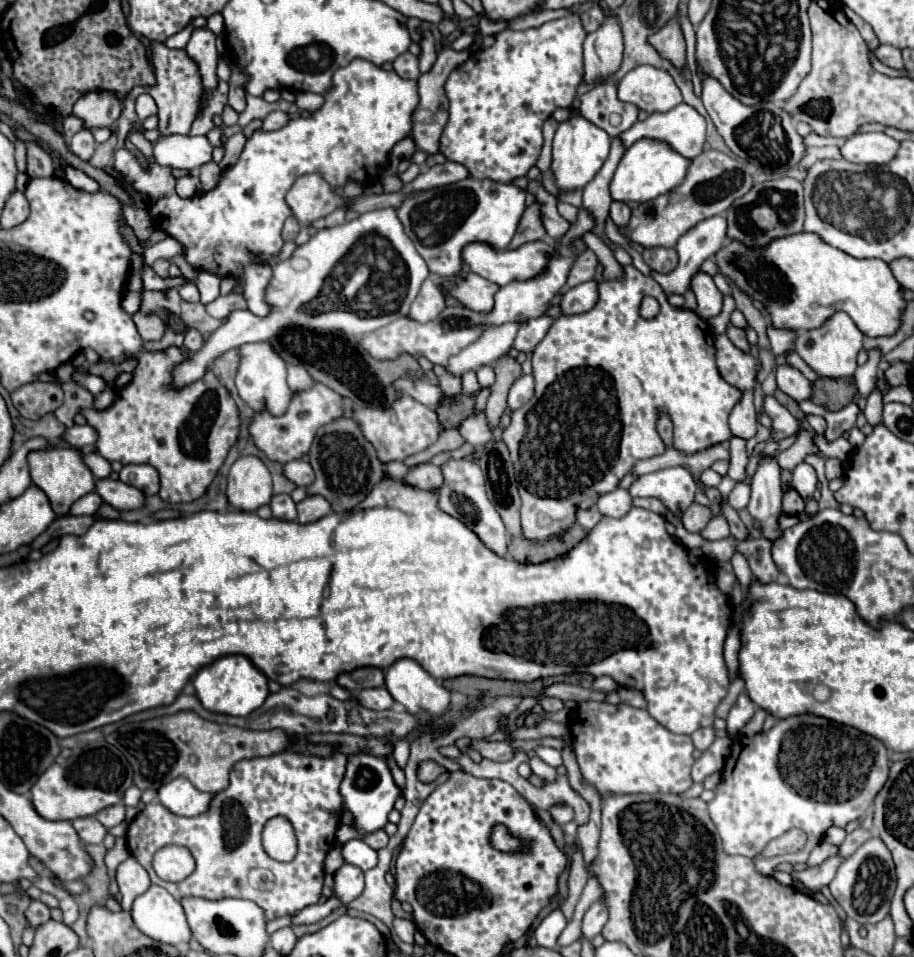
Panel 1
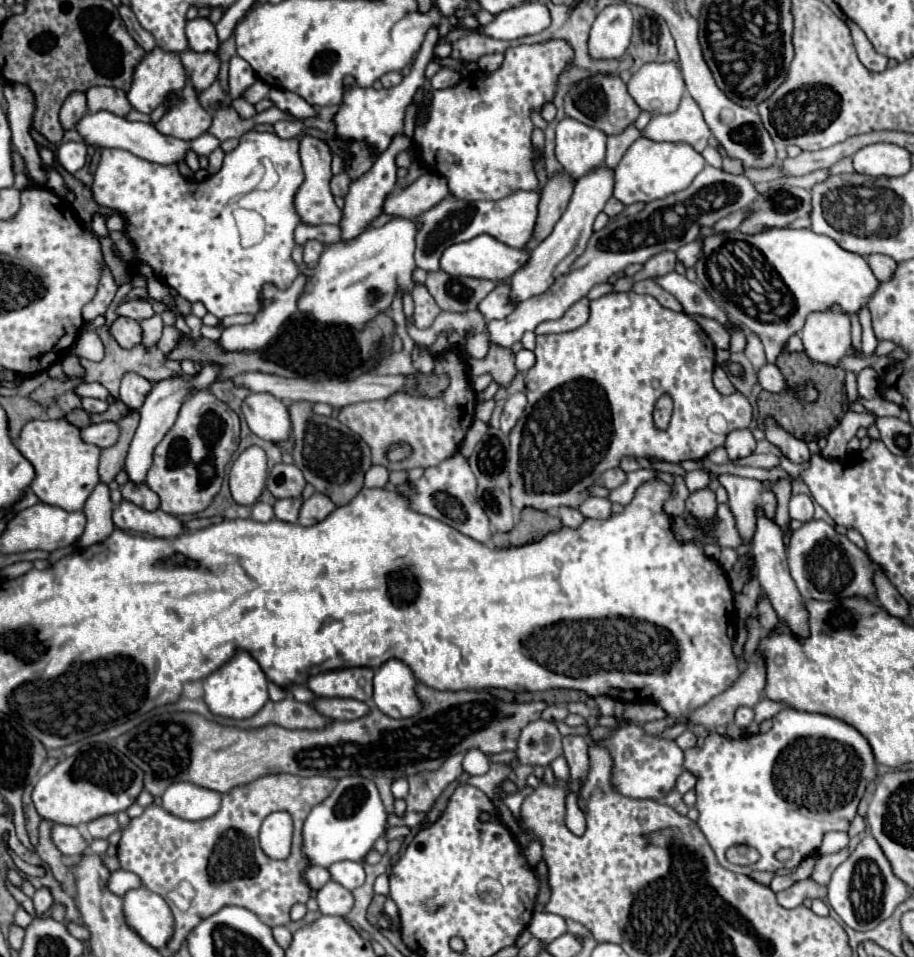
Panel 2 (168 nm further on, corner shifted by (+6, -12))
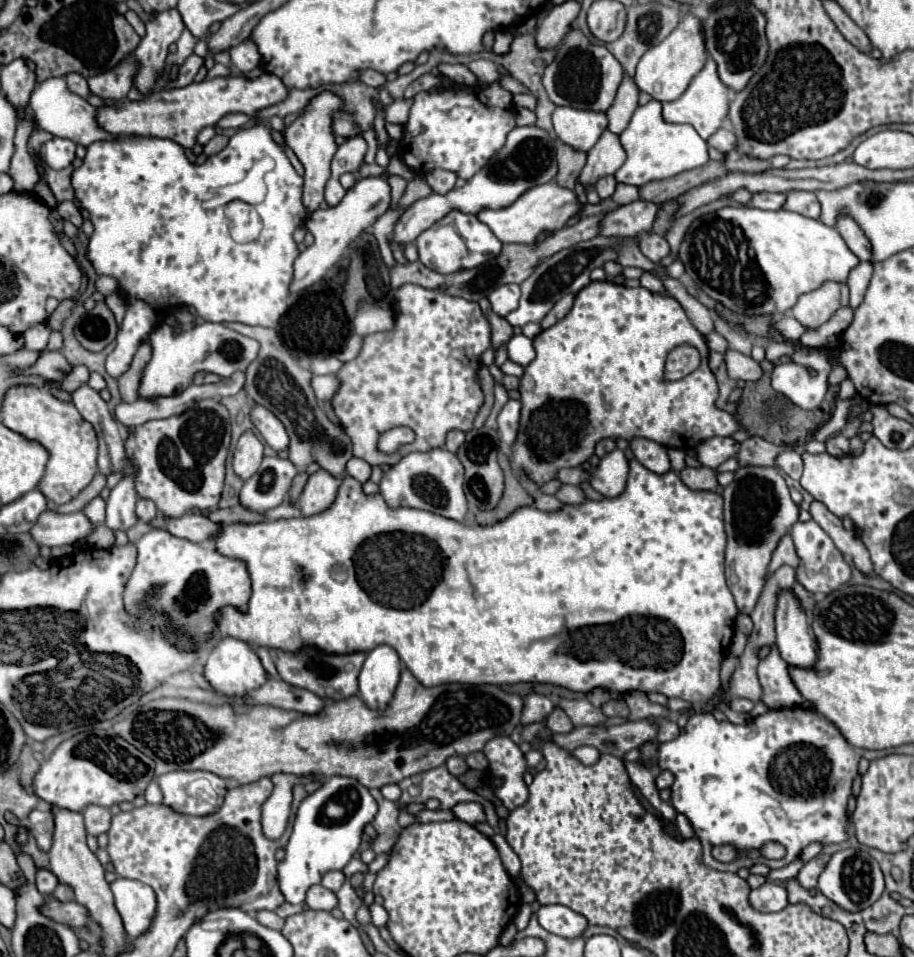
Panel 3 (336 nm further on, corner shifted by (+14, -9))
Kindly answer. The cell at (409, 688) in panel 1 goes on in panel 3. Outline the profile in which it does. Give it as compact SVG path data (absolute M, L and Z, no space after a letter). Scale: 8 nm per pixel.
M376 646L366 654L358 676L358 694L372 710L384 710L400 680L400 658L392 646Z

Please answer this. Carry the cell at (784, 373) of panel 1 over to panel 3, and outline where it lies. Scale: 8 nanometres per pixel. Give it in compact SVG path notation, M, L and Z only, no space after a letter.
M728 350L724 354L724 362L726 362L726 370L728 376L732 380L760 380L762 378L762 368L756 360L752 360L750 356L744 356L736 350Z

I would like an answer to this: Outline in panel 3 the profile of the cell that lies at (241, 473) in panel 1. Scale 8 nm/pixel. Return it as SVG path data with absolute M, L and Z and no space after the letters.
M246 430L240 436L234 452L234 470L242 480L250 478L258 470L262 462L262 452L264 452L264 446L260 446L260 440L256 438L256 434L252 430Z

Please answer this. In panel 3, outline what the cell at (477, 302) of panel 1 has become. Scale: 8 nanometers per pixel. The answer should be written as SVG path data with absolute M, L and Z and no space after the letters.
M504 284L498 286L490 296L488 296L492 308L496 314L506 316L512 310L518 308L518 300L520 300L520 286L518 284Z

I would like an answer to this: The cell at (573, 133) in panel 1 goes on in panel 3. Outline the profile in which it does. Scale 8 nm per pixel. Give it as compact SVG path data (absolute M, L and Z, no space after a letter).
M556 106L552 122L564 144L584 152L598 142L600 134L608 126L606 114L594 114L594 110L574 110L570 106Z

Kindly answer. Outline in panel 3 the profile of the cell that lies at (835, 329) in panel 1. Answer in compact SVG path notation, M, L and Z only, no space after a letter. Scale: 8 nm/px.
M824 282L818 290L802 294L792 308L792 314L798 322L810 330L824 324L840 308L840 284Z

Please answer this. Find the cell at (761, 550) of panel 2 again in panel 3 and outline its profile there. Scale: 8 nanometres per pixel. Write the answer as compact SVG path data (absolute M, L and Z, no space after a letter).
M784 590L776 608L776 648L790 666L812 670L816 666L816 648L810 636L808 620L800 600Z

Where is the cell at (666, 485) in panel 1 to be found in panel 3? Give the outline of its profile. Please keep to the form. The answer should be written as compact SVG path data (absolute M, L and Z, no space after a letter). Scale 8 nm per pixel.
M612 450L604 458L600 458L600 464L590 470L590 486L600 492L606 498L620 496L624 492L624 484L628 478L628 462L622 450Z

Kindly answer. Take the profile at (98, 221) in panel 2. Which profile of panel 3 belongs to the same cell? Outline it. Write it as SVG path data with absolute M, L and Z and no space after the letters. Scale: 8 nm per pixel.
M60 202L60 204L58 204L58 214L60 214L64 220L72 222L76 228L82 226L82 214L80 214L80 210L76 208L74 202Z

